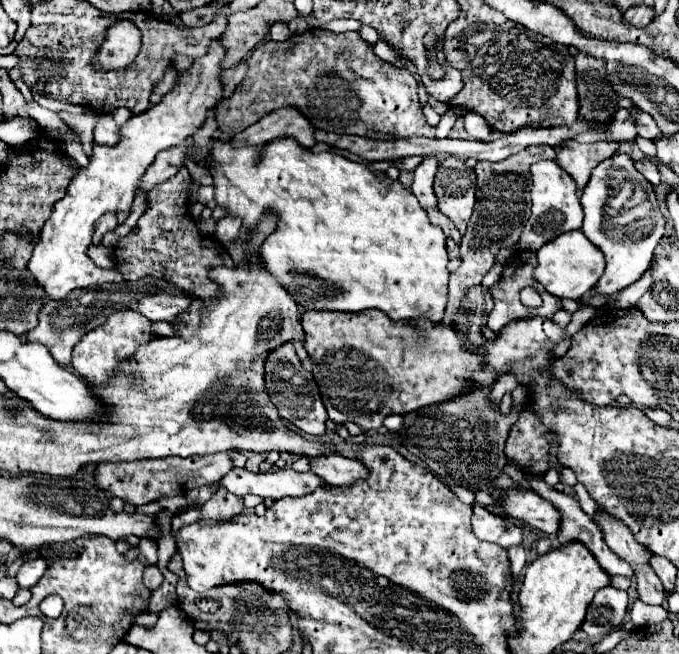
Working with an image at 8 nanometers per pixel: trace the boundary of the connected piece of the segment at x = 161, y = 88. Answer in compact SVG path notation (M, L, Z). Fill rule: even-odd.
M168 68L168 72L164 74L164 78L162 78L162 80L160 80L160 82L154 86L154 94L162 96L162 94L166 94L168 90L172 90L176 76L178 76L178 72L176 72L174 68Z

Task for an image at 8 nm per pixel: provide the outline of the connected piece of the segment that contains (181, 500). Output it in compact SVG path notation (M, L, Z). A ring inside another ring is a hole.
M162 496L162 498L158 500L158 504L176 514L176 512L180 512L180 510L186 508L186 498L184 498L184 496Z

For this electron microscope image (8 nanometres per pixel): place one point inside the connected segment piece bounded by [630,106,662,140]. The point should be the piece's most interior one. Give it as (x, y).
(646, 127)

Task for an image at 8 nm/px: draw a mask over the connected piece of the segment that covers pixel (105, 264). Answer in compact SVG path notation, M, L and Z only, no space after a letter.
M94 246L88 250L88 256L94 258L94 262L100 266L100 268L114 268L114 256L112 256L112 250L106 248L106 246Z

